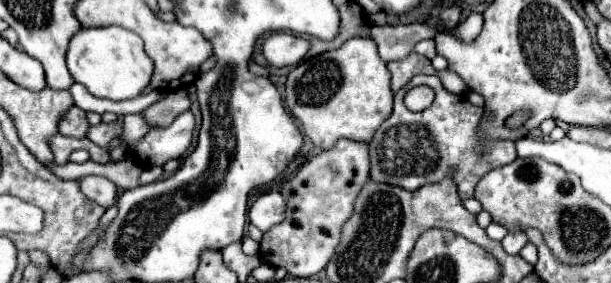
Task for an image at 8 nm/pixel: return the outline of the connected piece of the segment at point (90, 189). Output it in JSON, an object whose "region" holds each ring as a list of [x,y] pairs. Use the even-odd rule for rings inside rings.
{"region":[[[84,176],[78,180],[80,184],[80,192],[88,196],[88,200],[108,208],[114,202],[116,196],[116,184],[110,182],[108,178],[102,176]]]}

